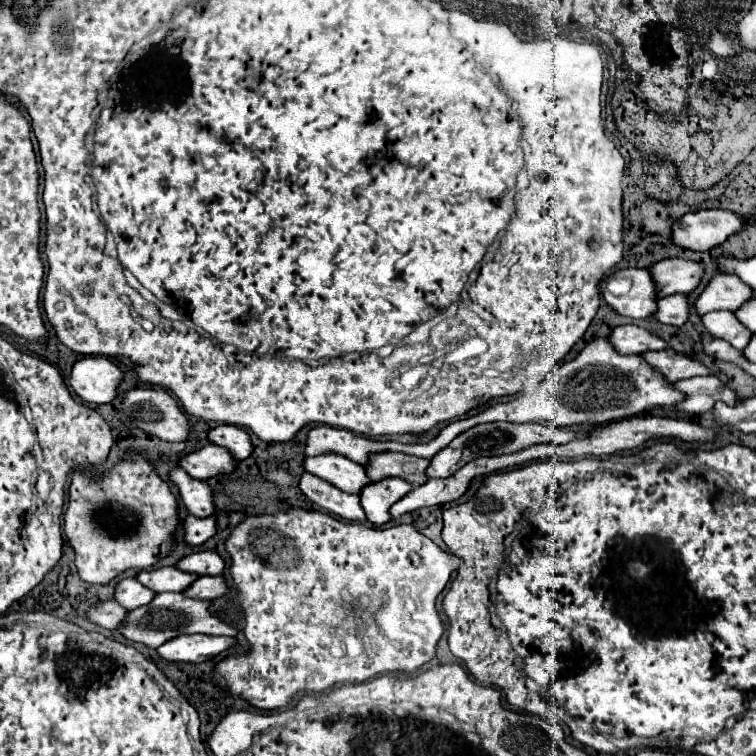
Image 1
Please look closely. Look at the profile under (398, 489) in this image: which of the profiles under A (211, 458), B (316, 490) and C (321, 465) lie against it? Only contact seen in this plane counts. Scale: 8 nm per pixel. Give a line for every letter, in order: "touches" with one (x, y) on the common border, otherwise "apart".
A: apart
B: touches (361, 507)
C: touches (363, 486)

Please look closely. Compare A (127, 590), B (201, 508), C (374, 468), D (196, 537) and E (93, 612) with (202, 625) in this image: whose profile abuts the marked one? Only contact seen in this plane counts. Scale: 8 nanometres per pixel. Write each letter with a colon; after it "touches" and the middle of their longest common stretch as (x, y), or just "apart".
A: touches (142, 606)
B: apart
C: apart
D: apart
E: touches (121, 622)

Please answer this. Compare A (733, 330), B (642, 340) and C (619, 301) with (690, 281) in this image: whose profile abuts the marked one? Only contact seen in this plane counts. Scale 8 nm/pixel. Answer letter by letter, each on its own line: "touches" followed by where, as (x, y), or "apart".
A: apart
B: apart
C: touches (653, 282)

